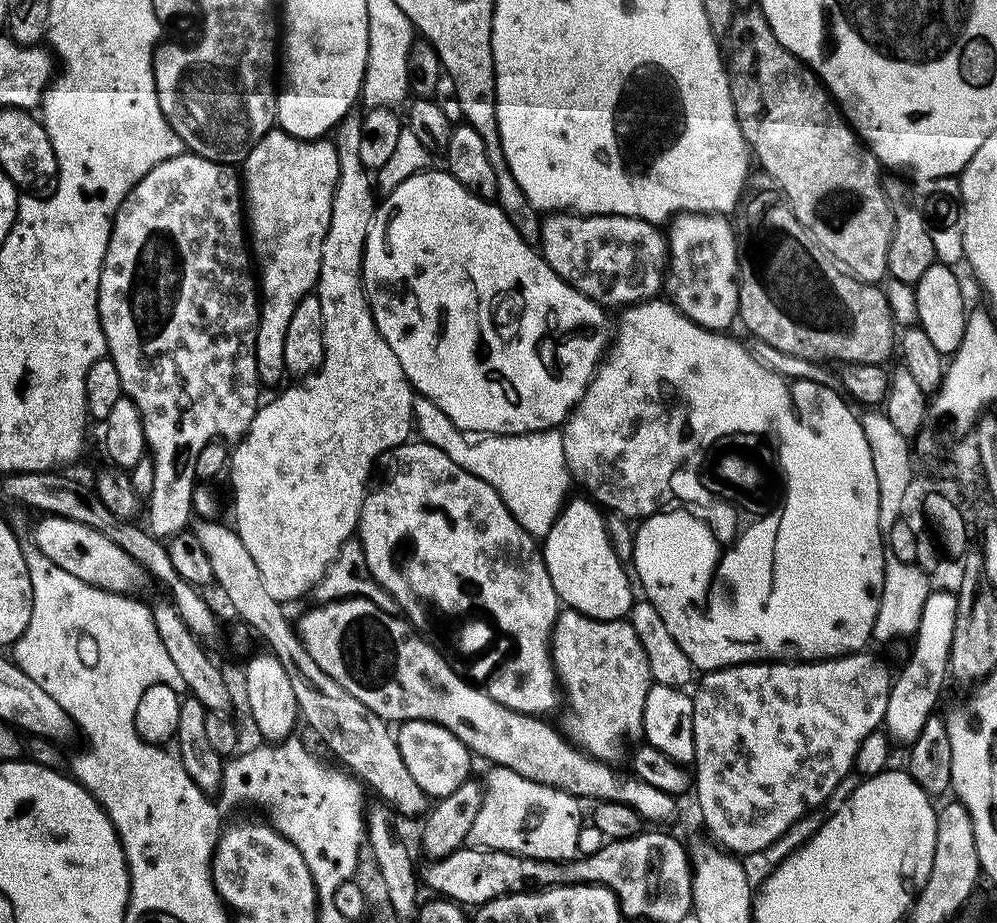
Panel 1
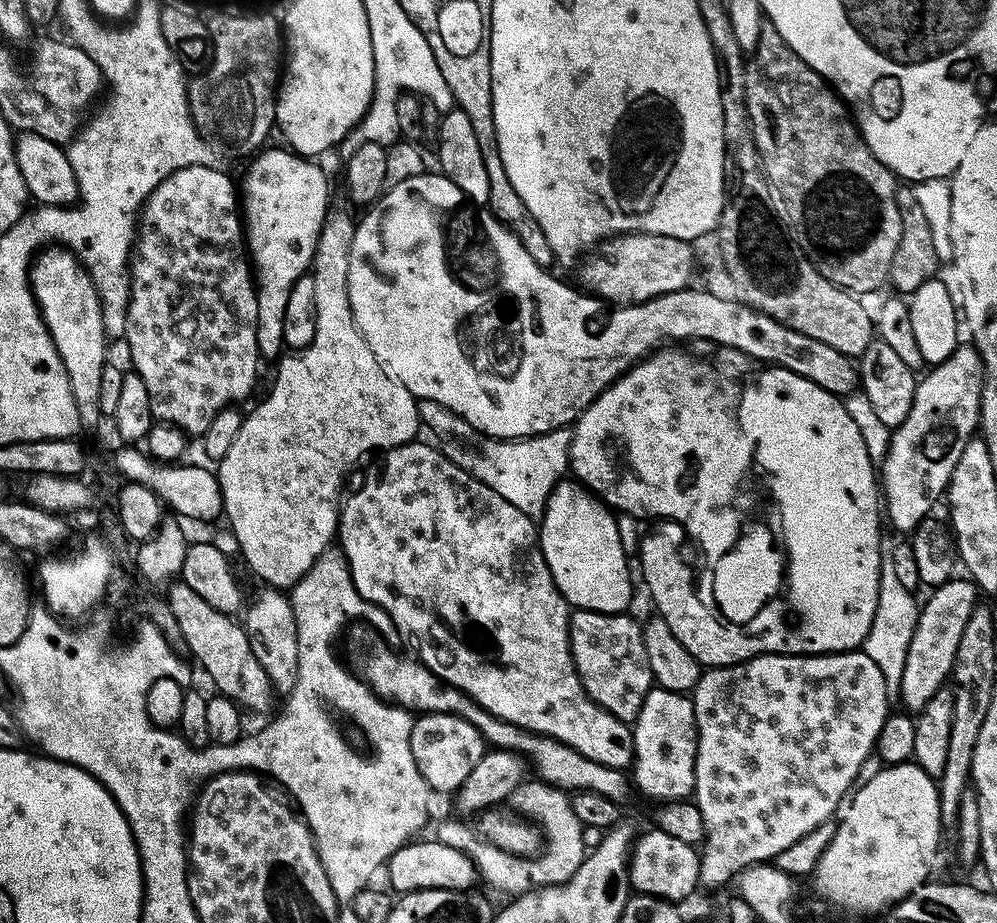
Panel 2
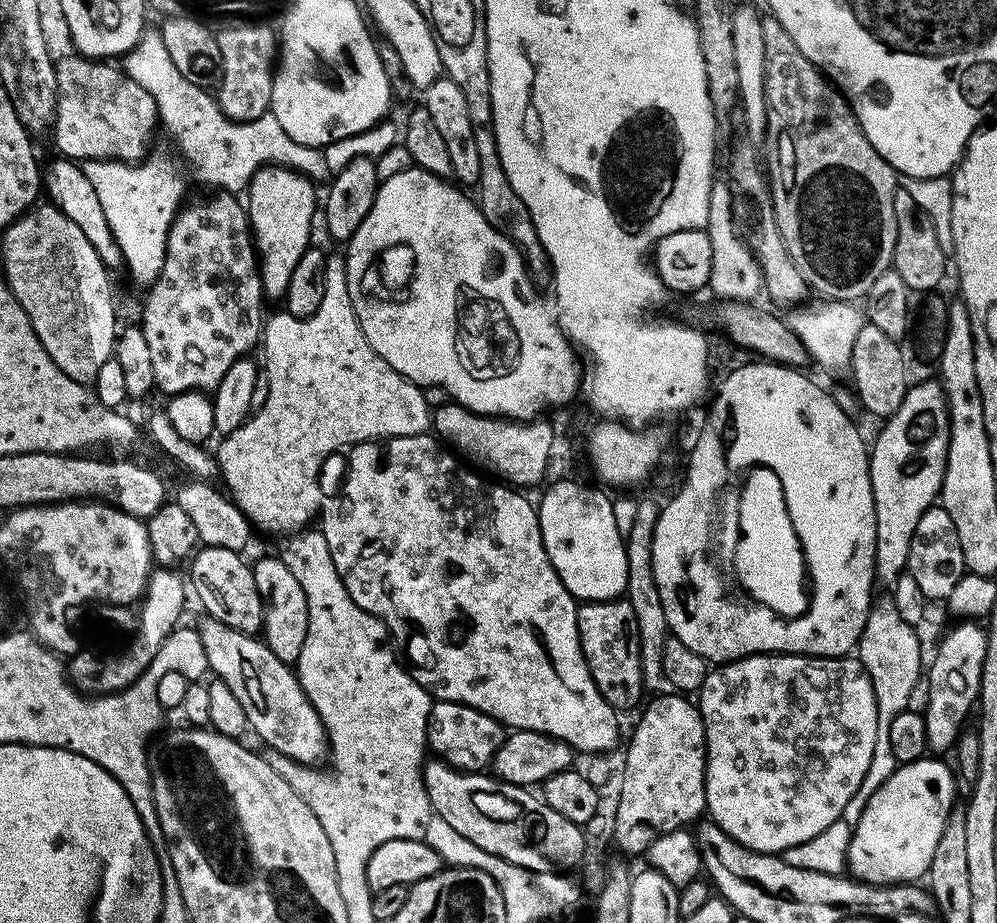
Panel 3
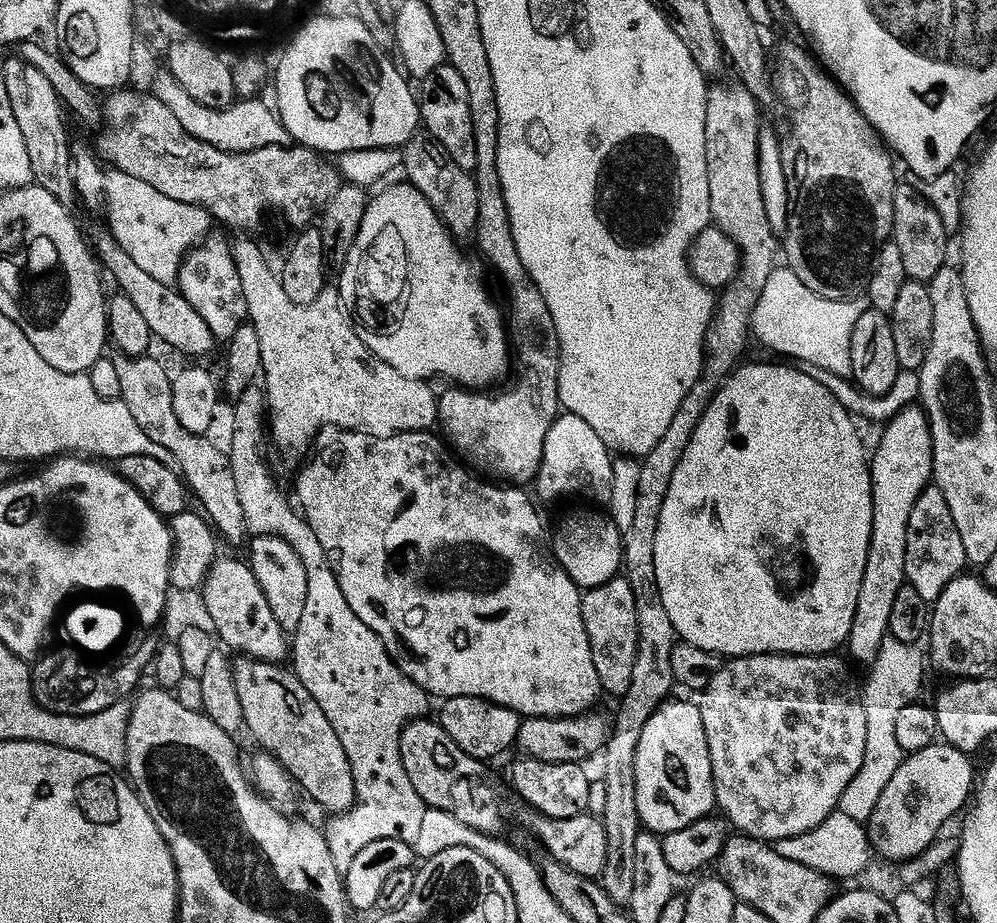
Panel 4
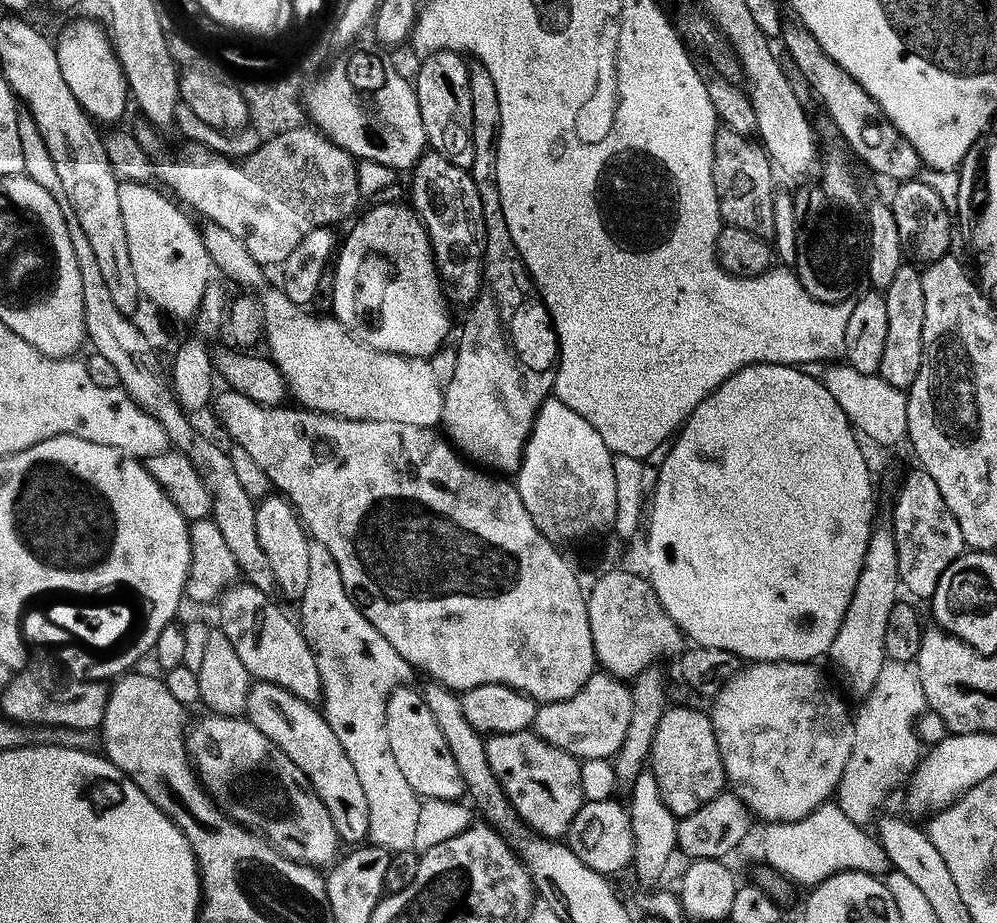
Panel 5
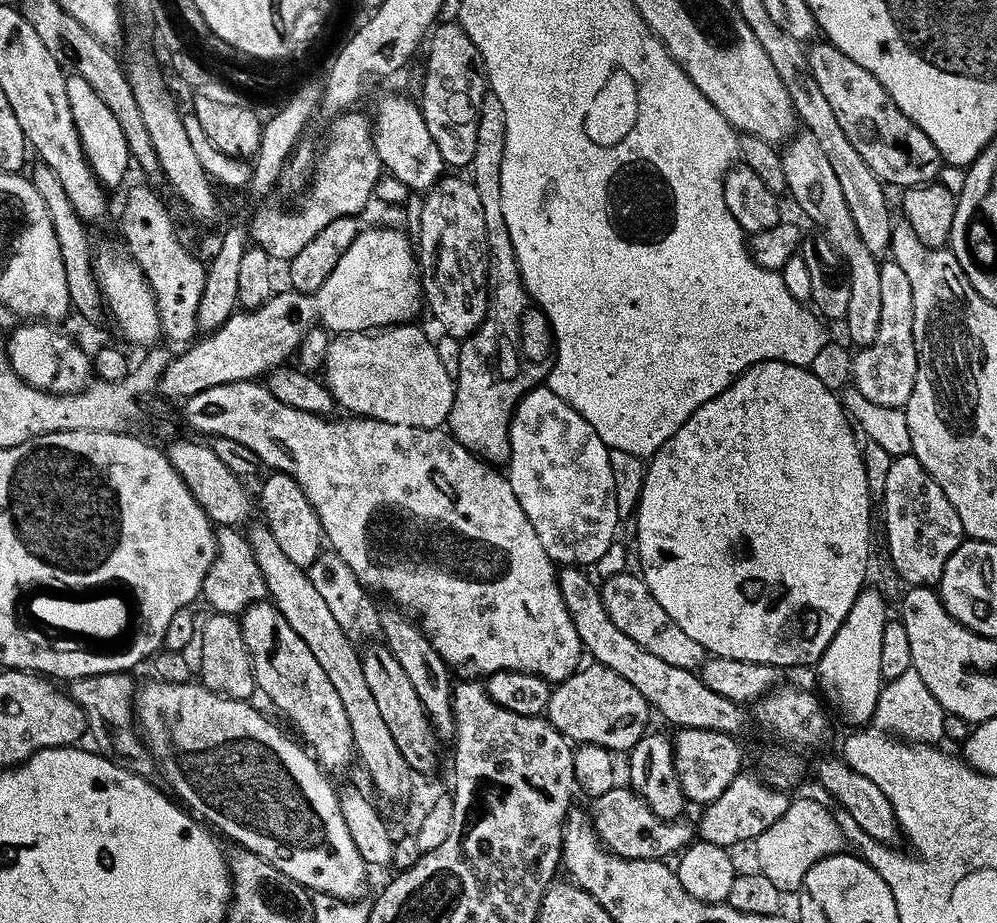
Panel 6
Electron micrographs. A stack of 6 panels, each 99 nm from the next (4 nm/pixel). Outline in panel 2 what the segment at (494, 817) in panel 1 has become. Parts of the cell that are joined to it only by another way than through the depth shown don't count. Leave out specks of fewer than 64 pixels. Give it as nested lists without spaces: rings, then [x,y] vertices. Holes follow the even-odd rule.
[[[532,778],[512,791],[510,804],[517,808],[513,809],[521,817],[527,818],[538,829],[546,845],[543,854],[535,858],[513,856],[503,852],[498,846],[489,844],[473,829],[472,833],[464,824],[446,825],[438,832],[438,839],[446,846],[454,846],[454,850],[466,853],[476,864],[476,871],[483,879],[485,876],[494,887],[505,888],[506,891],[512,892],[508,894],[519,894],[534,888],[548,888],[552,884],[565,884],[574,874],[574,870],[582,866],[586,855],[586,847],[584,848],[586,832],[580,819],[574,814],[569,793]]]

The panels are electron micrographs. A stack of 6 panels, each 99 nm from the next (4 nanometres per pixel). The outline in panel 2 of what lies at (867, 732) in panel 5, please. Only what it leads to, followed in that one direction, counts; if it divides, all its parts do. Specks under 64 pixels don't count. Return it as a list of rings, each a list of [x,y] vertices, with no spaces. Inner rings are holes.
[[[881,557],[878,608],[874,610],[874,622],[871,623],[870,630],[867,632],[862,650],[882,670],[890,696],[899,693],[902,670],[905,669],[906,650],[909,649],[910,640],[913,638],[913,632],[920,617],[920,606],[918,600],[916,604],[914,597],[916,596],[898,581],[889,557]]]

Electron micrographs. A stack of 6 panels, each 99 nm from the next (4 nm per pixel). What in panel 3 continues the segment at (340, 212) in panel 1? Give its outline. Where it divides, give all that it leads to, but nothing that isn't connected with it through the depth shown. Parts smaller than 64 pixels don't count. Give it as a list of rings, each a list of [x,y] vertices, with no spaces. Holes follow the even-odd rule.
[[[343,255],[327,257],[322,306],[318,306],[313,316],[296,320],[287,310],[279,311],[262,324],[262,375],[268,383],[266,402],[240,428],[219,441],[220,449],[215,449],[214,459],[219,479],[224,479],[228,487],[227,495],[250,525],[264,532],[295,534],[316,511],[321,511],[316,501],[316,475],[324,456],[357,444],[425,435],[430,428],[430,407],[424,401],[425,393],[405,376],[393,372],[366,342],[350,302],[348,269]]]

